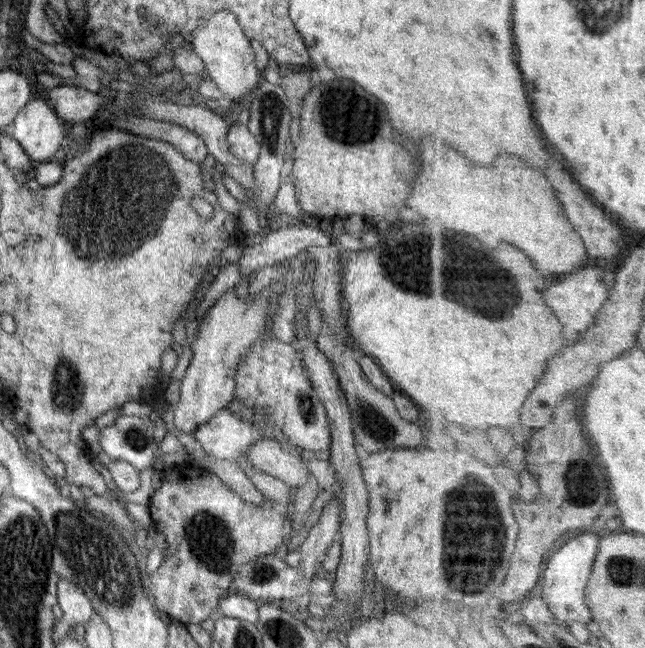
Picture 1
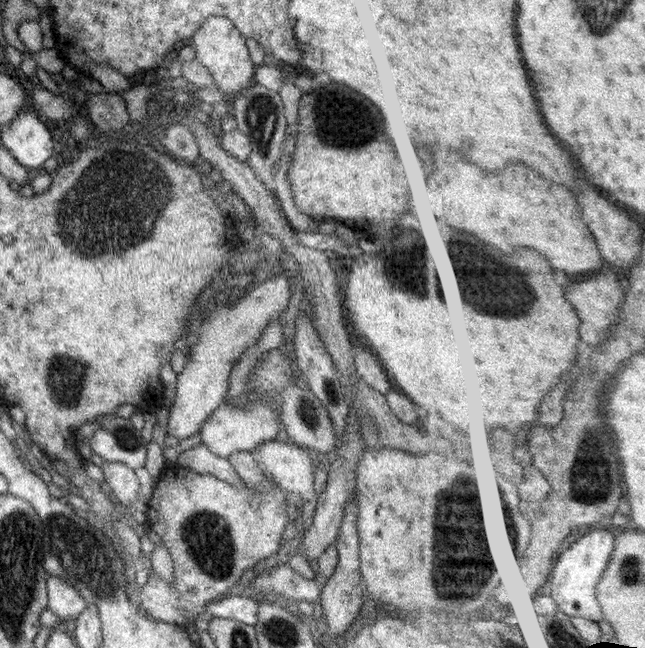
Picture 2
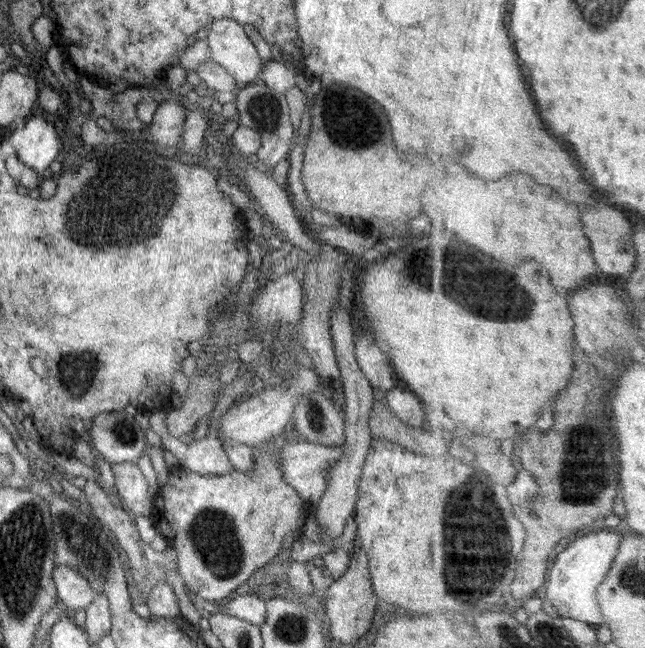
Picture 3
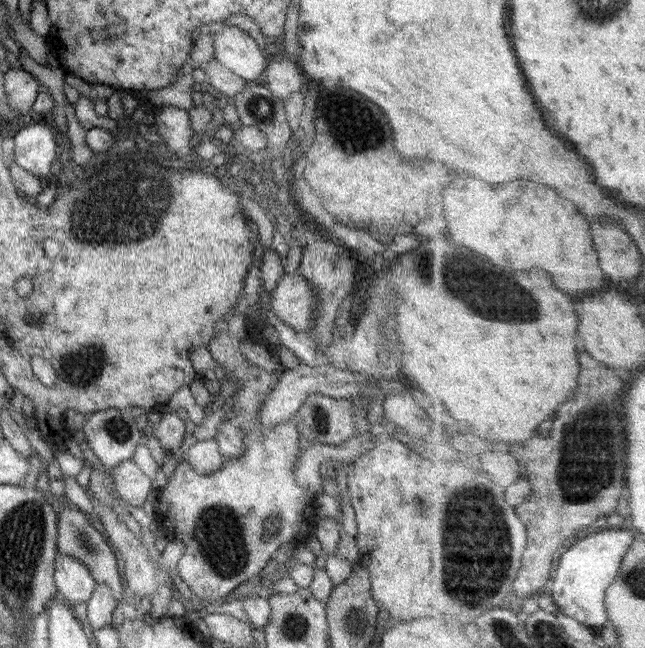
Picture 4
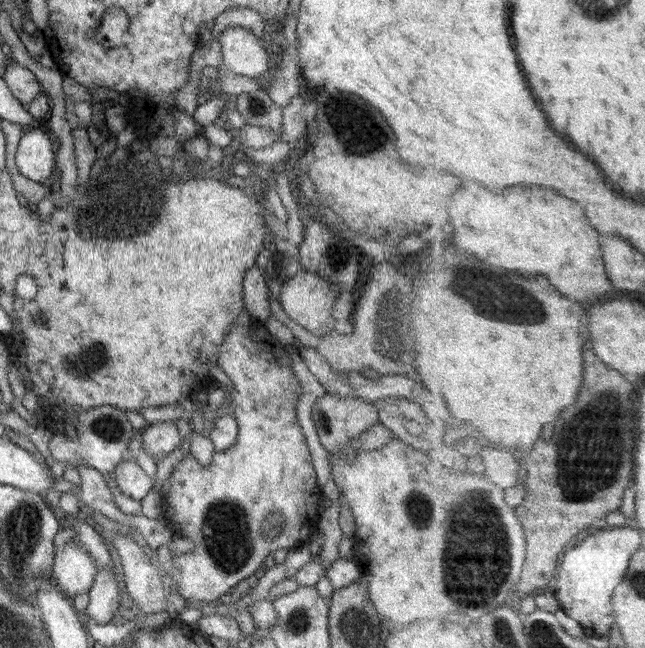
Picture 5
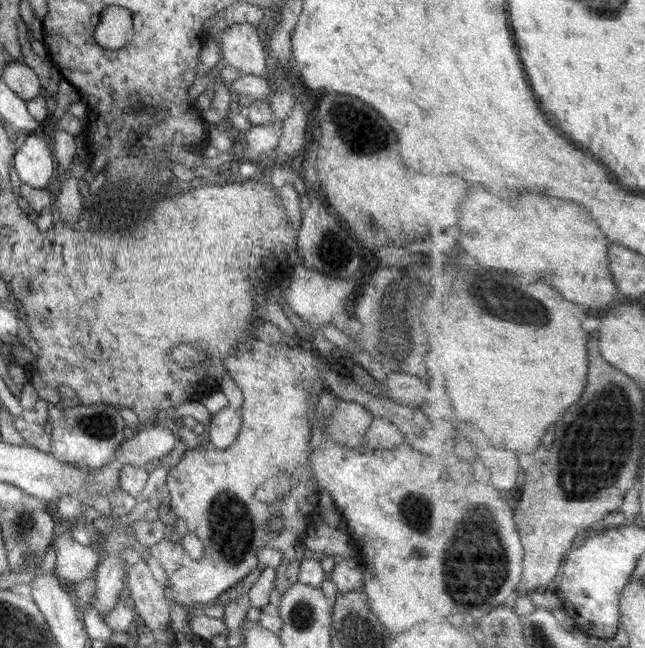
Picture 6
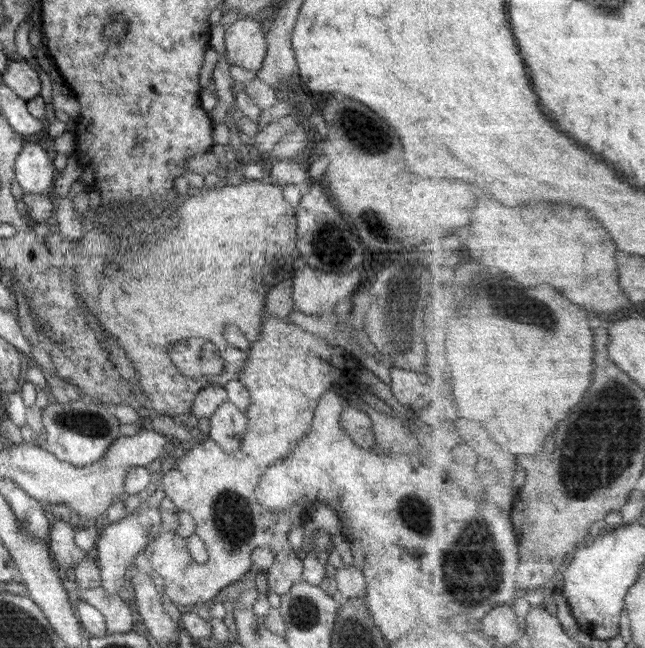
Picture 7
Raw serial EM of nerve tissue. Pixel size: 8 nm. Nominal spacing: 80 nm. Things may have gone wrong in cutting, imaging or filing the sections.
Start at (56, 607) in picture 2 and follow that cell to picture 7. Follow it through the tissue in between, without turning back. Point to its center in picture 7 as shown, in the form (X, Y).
(66, 555)

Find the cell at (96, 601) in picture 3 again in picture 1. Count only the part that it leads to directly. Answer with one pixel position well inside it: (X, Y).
(97, 636)

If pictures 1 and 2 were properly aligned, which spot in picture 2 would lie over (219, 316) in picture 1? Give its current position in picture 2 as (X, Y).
(212, 318)

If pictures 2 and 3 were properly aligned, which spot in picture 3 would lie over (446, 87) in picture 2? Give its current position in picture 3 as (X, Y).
(441, 89)

